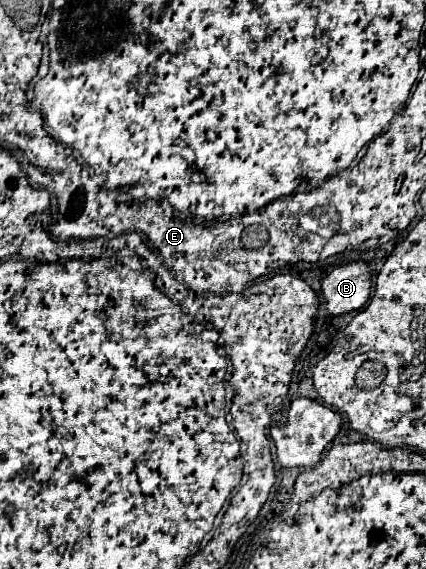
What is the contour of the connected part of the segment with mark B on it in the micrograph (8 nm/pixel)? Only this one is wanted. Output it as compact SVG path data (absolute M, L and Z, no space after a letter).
M362 261L336 267L322 281L322 297L330 315L362 309L370 297L370 267Z

